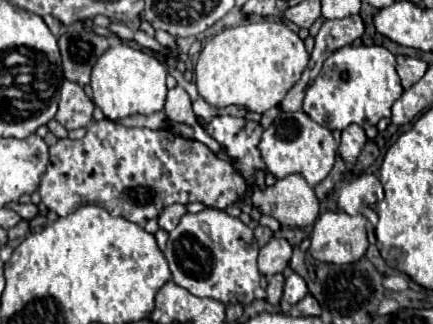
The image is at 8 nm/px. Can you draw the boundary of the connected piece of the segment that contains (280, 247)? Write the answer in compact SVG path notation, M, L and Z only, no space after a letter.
M271 238L259 252L259 272L263 276L273 276L289 266L293 246L285 238Z

